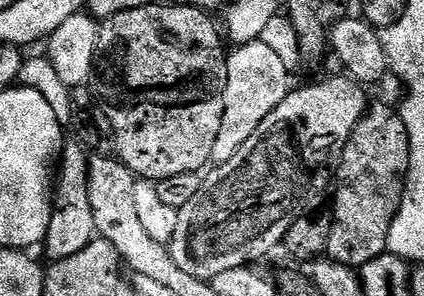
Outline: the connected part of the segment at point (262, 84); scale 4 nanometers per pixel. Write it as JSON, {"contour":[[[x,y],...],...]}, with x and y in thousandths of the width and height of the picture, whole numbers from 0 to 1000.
{"contour":[[[625,135],[561,152],[545,172],[535,189],[531,385],[524,389],[517,470],[571,480],[592,466],[625,399],[672,338],[689,284],[665,189]]]}

